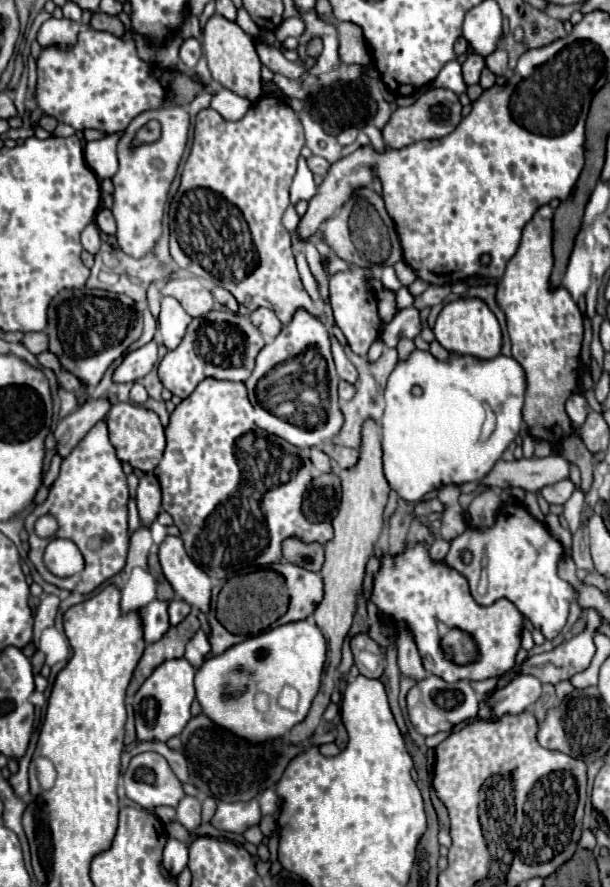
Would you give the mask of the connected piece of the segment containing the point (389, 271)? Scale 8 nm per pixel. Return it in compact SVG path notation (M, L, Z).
M384 266L384 268L382 268L382 278L380 278L380 282L382 282L386 288L394 290L394 292L402 286L402 282L398 280L398 276L396 276L396 272L394 272L392 266Z

